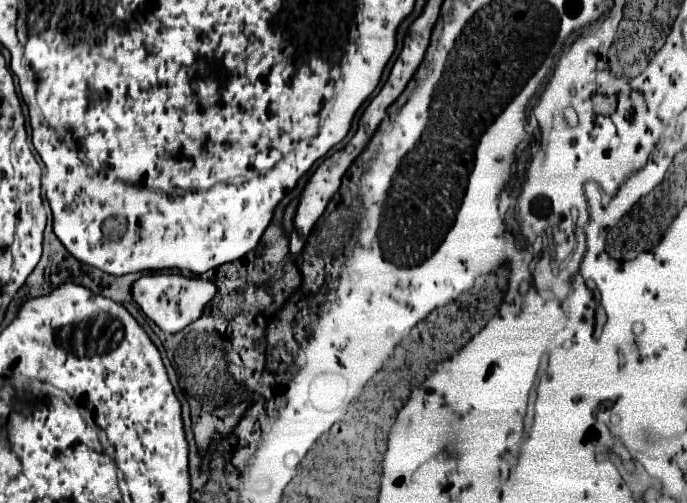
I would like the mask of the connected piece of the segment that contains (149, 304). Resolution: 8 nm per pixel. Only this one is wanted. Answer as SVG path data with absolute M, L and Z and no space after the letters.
M152 274L152 276L140 278L134 284L132 294L148 318L152 318L162 330L176 334L202 314L204 306L216 294L216 284L212 284L212 280L204 280L198 276L186 278L186 276L176 276L176 274Z

